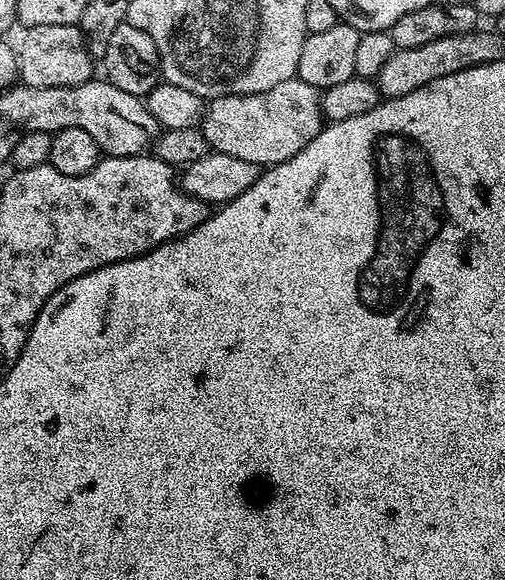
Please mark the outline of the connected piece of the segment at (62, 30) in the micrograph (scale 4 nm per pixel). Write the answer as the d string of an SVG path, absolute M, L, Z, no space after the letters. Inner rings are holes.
M39 24L24 31L21 43L16 43L17 76L24 85L35 88L78 86L94 77L95 59L85 47L80 25Z

